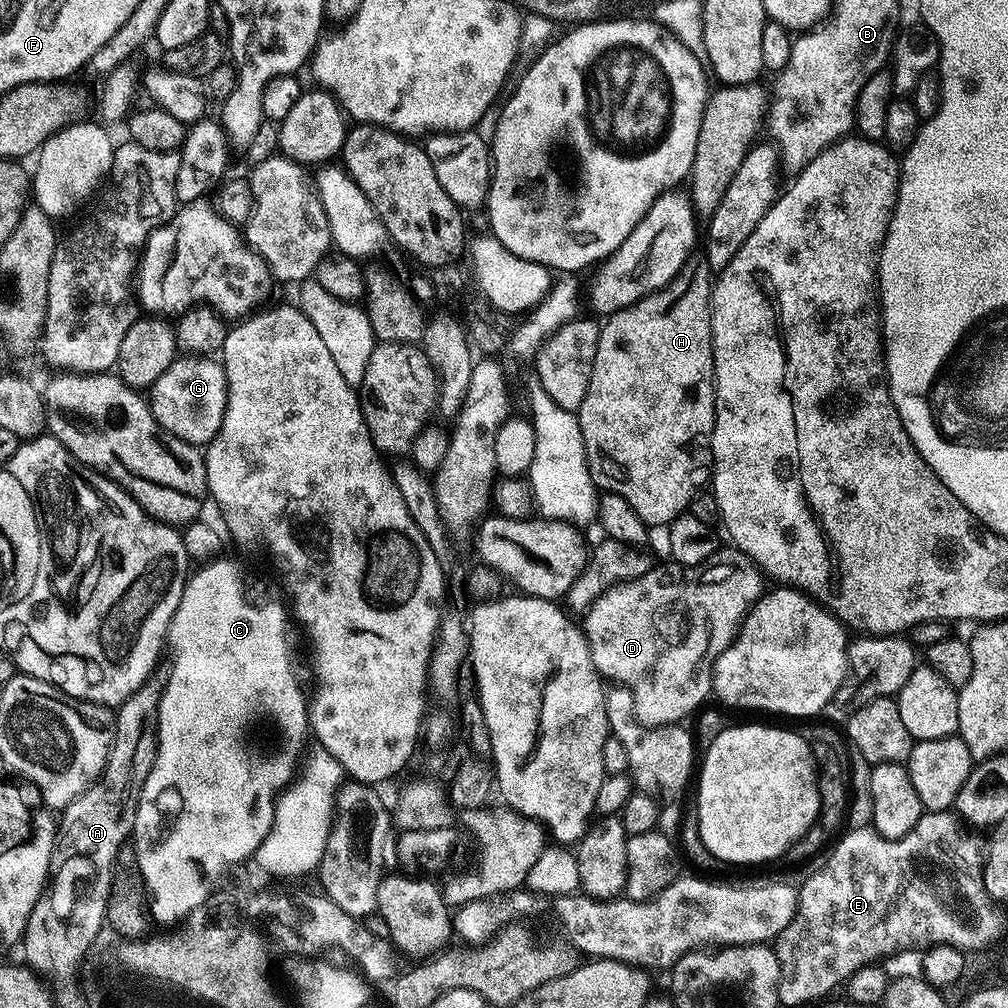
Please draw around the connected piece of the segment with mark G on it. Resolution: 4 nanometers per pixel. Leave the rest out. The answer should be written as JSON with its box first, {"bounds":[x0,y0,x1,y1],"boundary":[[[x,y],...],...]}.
{"bounds":[150,358,224,446],"boundary":[[[202,358],[199,364],[180,364],[176,372],[170,369],[165,371],[168,376],[161,374],[164,380],[157,378],[155,384],[151,385],[152,400],[150,396],[150,407],[152,415],[159,427],[168,432],[173,432],[173,437],[179,438],[193,446],[204,446],[215,439],[216,434],[212,428],[219,432],[220,427],[216,425],[216,420],[223,422],[224,413],[220,411],[220,374],[216,372],[216,366],[212,368],[216,360],[212,358]]]}

